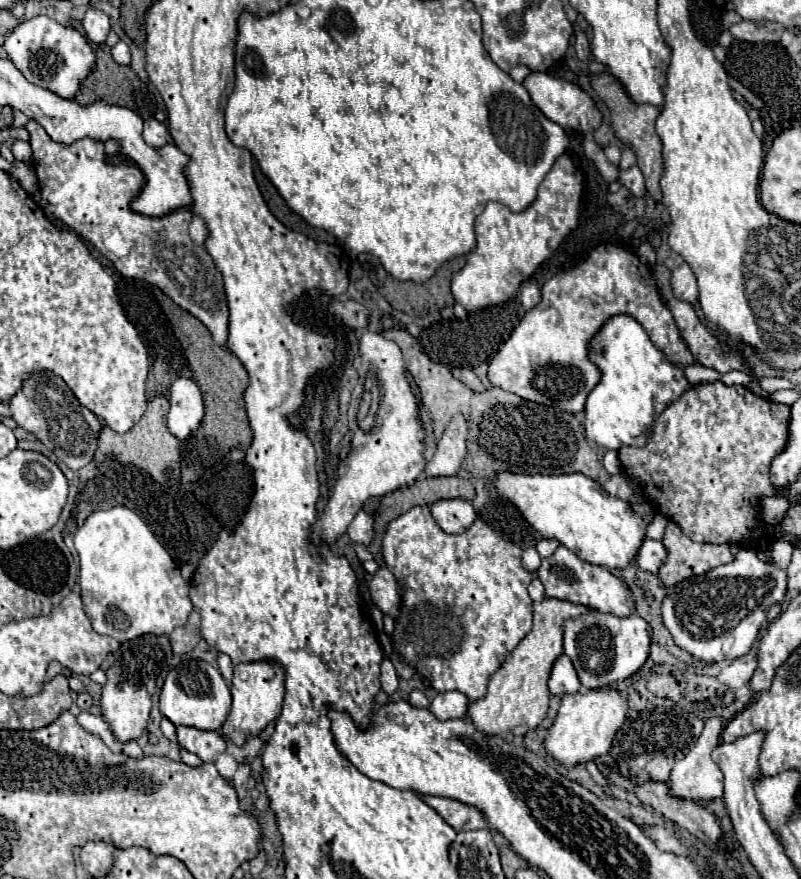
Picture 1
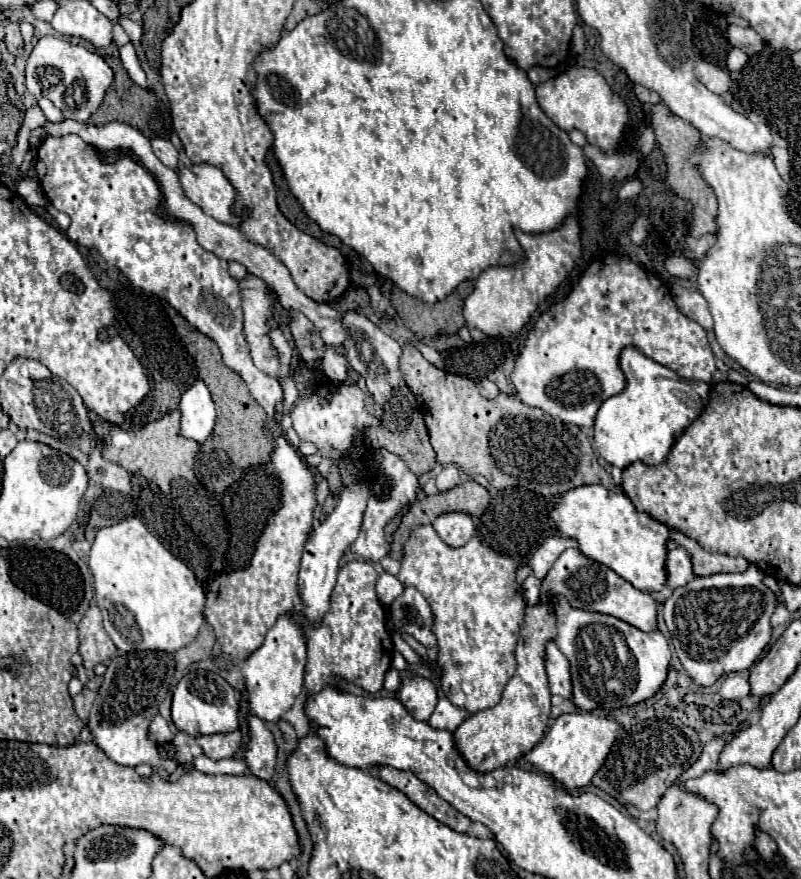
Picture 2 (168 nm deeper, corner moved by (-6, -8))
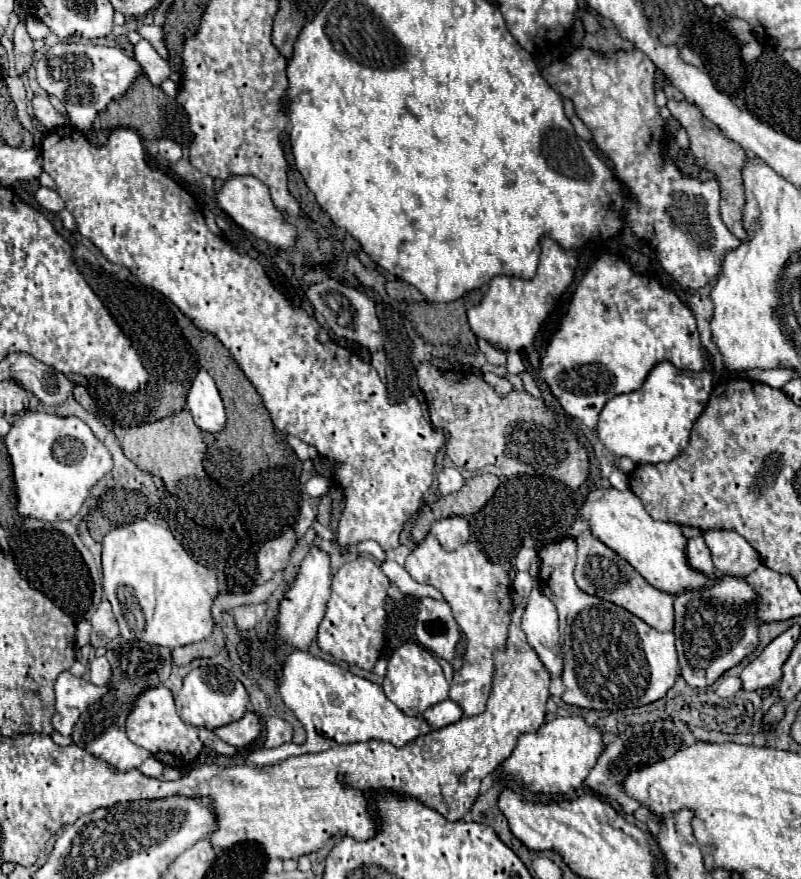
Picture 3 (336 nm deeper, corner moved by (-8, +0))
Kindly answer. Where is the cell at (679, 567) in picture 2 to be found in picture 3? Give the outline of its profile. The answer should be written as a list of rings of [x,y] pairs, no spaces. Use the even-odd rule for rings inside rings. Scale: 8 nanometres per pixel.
[[[703,536],[691,538],[687,544],[687,556],[689,556],[689,564],[705,574],[711,574],[715,570],[713,560],[711,560],[711,552],[703,540]]]

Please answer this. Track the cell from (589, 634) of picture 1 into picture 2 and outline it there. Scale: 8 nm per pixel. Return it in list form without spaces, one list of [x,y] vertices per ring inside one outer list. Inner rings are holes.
[[[561,596],[553,600],[553,610],[557,616],[557,646],[571,662],[573,702],[581,710],[633,706],[651,698],[661,688],[667,676],[671,652],[659,630],[641,632],[619,618],[571,608]]]

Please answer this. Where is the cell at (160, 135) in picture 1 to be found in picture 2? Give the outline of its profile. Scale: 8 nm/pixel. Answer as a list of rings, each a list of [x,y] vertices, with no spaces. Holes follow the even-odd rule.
[[[153,138],[153,140],[151,140],[151,146],[153,146],[155,156],[157,156],[167,168],[173,168],[173,170],[175,170],[175,166],[177,166],[177,156],[179,156],[177,148],[175,148],[169,140],[165,140],[165,138]]]

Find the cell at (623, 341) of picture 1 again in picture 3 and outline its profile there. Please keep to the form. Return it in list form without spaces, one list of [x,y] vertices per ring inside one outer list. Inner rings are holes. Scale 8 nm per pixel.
[[[671,362],[657,364],[647,376],[645,384],[631,392],[611,398],[597,426],[597,436],[603,446],[617,458],[631,458],[635,464],[659,464],[677,458],[689,444],[689,434],[707,406],[707,400],[713,390],[713,376],[705,370],[701,372],[683,372],[677,370]]]

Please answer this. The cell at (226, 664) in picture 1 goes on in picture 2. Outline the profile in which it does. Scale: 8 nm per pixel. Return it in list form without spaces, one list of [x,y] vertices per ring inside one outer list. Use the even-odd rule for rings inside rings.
[[[247,716],[247,722],[249,722],[249,742],[245,748],[245,762],[253,776],[257,776],[259,780],[269,780],[275,774],[275,756],[277,756],[273,734],[255,716]]]

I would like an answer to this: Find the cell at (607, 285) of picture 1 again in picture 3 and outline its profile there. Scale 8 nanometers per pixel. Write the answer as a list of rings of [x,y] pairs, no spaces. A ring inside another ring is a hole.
[[[603,254],[577,284],[559,330],[541,354],[541,378],[571,418],[595,430],[603,406],[613,396],[639,390],[659,362],[671,362],[685,372],[705,368],[693,312],[655,278],[635,274],[615,254]]]

